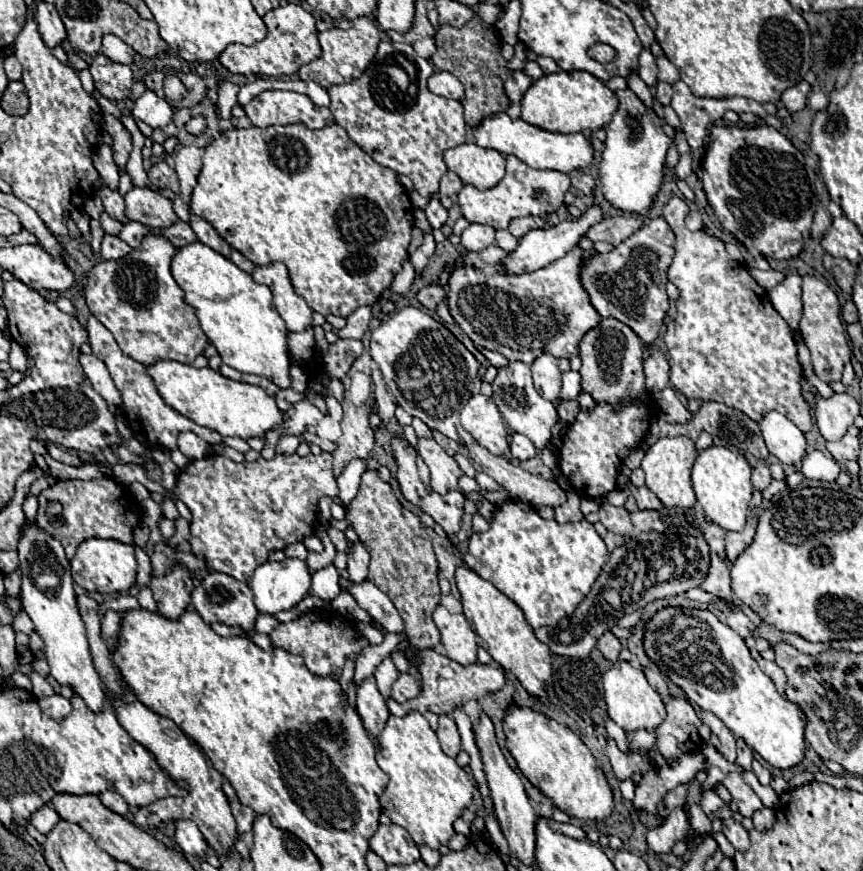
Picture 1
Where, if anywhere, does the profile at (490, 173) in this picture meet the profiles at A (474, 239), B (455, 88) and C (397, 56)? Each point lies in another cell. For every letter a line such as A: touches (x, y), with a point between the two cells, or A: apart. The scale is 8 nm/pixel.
A: apart
B: apart
C: touches (447, 149)

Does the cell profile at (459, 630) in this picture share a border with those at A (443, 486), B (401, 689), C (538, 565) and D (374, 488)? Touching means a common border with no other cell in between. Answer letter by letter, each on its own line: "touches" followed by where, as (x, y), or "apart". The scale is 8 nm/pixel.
A: apart
B: apart
C: apart
D: touches (436, 624)

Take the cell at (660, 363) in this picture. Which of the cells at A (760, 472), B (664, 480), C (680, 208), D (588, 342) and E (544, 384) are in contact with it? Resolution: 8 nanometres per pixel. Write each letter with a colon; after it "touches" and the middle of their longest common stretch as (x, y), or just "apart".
A: apart
B: apart
C: touches (669, 370)
D: touches (644, 378)
E: apart

